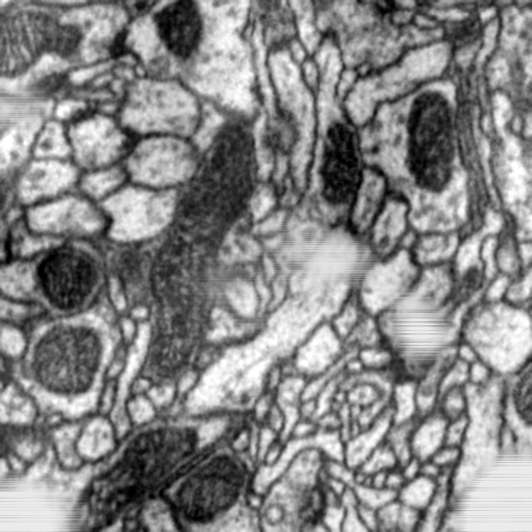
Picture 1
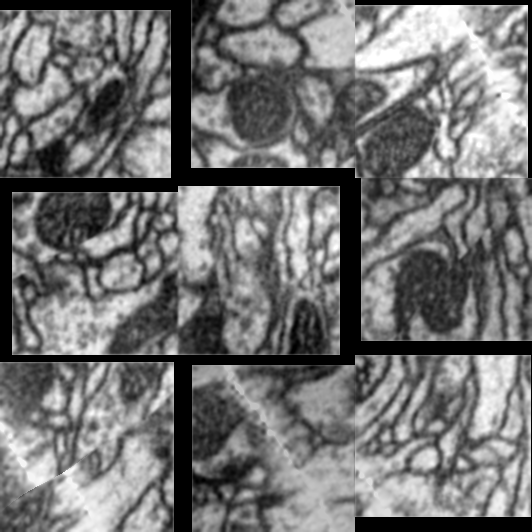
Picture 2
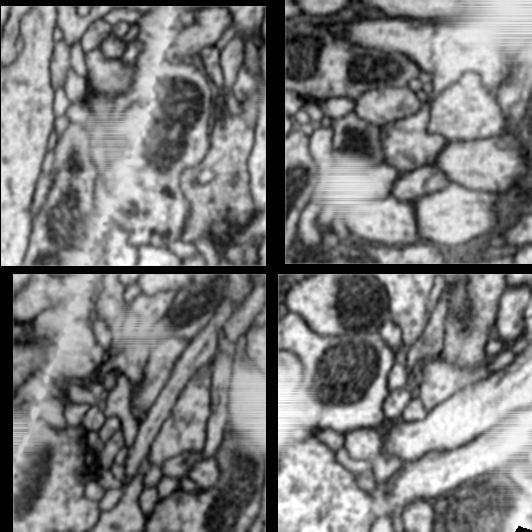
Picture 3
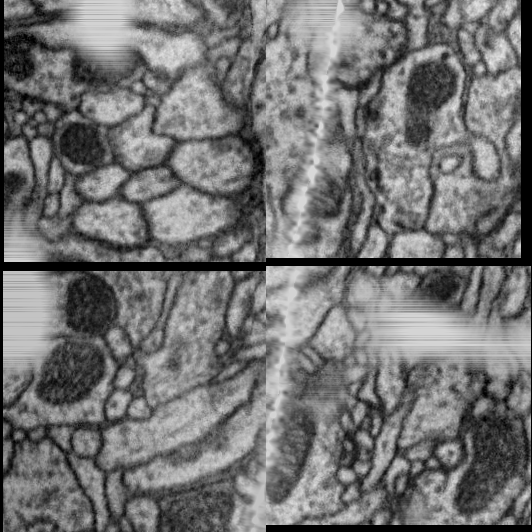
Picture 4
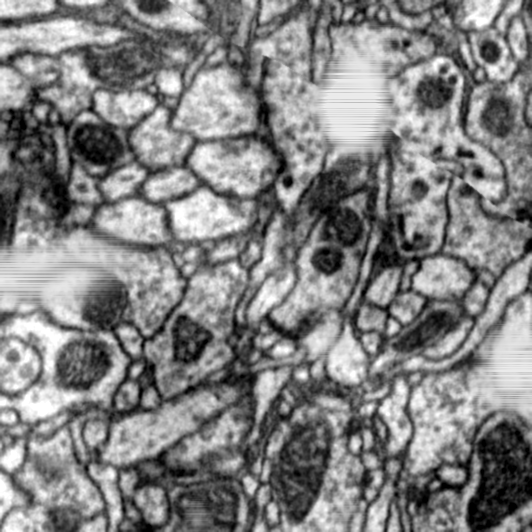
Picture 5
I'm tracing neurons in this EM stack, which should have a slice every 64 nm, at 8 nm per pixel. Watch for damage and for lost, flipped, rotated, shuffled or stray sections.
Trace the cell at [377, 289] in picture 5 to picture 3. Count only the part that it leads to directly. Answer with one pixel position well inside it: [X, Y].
[122, 255]

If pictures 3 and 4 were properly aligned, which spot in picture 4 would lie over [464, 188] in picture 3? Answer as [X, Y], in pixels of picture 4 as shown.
[183, 189]

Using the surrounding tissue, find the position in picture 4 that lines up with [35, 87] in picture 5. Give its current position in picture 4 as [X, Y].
[26, 86]

